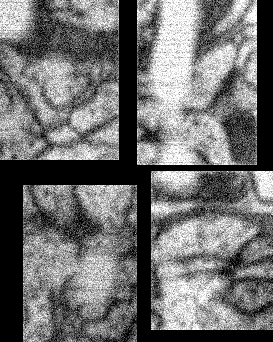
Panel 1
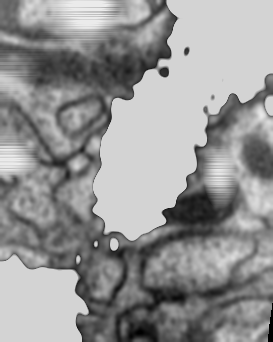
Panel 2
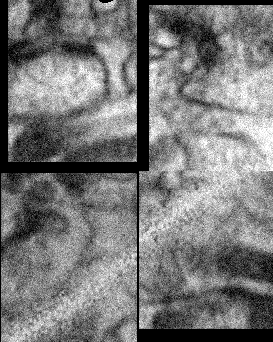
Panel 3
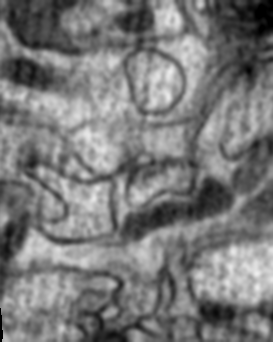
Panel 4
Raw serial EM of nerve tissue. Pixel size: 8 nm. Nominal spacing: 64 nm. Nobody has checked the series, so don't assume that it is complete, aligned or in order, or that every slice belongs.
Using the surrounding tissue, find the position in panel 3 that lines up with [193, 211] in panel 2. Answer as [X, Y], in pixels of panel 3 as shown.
[57, 136]

